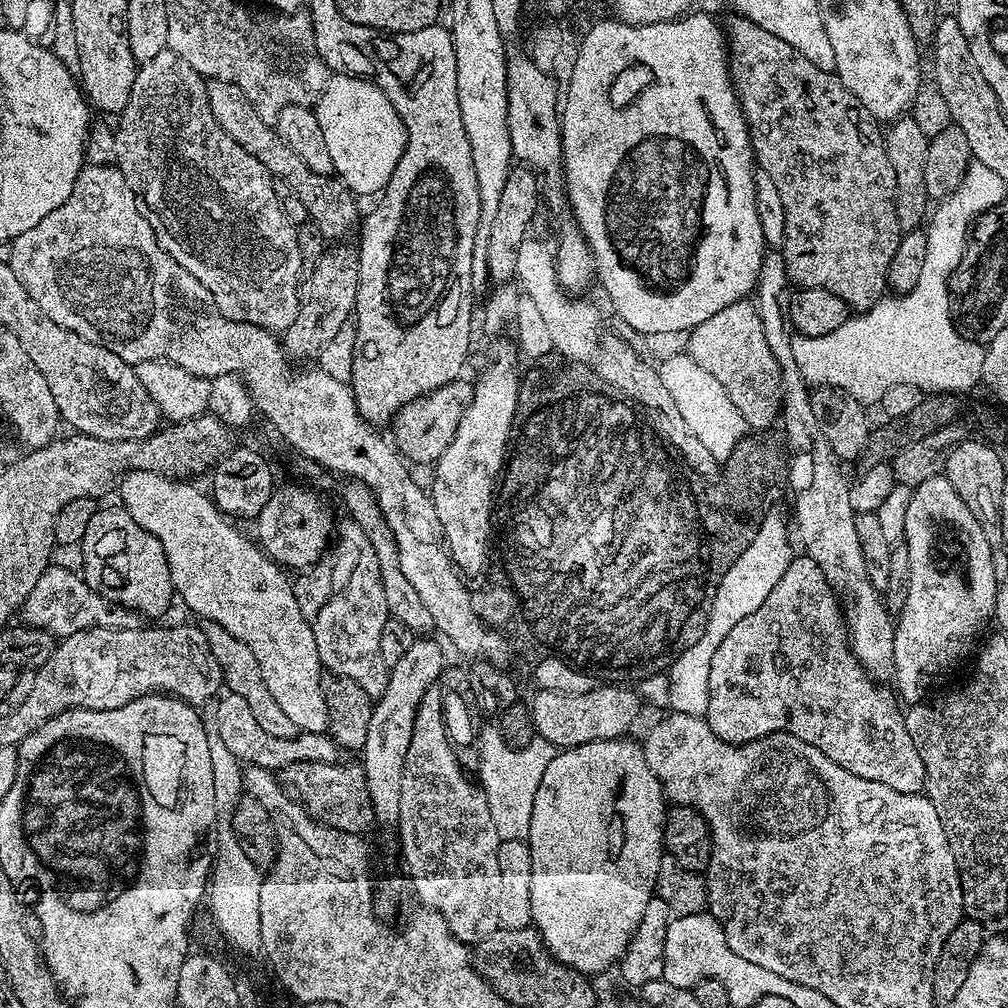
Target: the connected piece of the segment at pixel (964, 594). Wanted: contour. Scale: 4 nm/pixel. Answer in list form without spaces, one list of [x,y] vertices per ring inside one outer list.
[[[943,474],[927,478],[913,487],[904,522],[905,536],[902,544],[904,548],[908,547],[908,593],[904,596],[900,620],[898,616],[894,624],[894,681],[901,701],[919,702],[925,699],[927,692],[924,691],[943,672],[950,671],[959,660],[966,659],[968,655],[969,659],[973,655],[981,639],[980,631],[994,617],[996,579],[990,542],[986,542],[986,534],[982,534],[978,518],[970,514],[970,506],[958,498],[958,490],[950,486]]]

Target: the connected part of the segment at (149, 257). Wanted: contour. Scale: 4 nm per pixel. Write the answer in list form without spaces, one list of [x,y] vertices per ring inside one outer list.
[[[85,163],[83,170],[80,171],[76,179],[74,190],[70,192],[70,198],[66,198],[66,202],[62,202],[62,206],[58,206],[58,210],[54,210],[51,214],[46,214],[46,218],[42,218],[42,222],[38,222],[38,226],[26,230],[26,234],[18,234],[18,238],[13,240],[11,245],[12,257],[10,263],[14,274],[18,274],[18,282],[22,282],[22,286],[26,286],[26,294],[30,294],[30,298],[34,298],[34,302],[38,302],[38,306],[42,306],[42,314],[46,314],[46,318],[54,318],[54,322],[58,322],[58,326],[66,326],[66,330],[70,330],[74,334],[78,334],[82,338],[86,338],[95,344],[101,344],[106,350],[118,354],[118,358],[122,358],[126,363],[133,366],[141,364],[142,362],[150,362],[151,360],[165,360],[174,366],[178,366],[182,370],[190,370],[190,374],[198,374],[205,378],[221,376],[222,374],[234,374],[240,377],[244,385],[248,387],[249,394],[252,396],[255,411],[259,413],[259,415],[261,412],[261,414],[276,427],[277,434],[280,435],[294,451],[301,452],[299,454],[301,457],[307,460],[313,460],[315,464],[321,464],[325,470],[335,474],[337,477],[360,480],[362,483],[368,485],[373,495],[376,496],[378,506],[382,510],[382,514],[386,518],[386,522],[390,526],[390,530],[396,539],[398,556],[402,562],[402,574],[406,574],[406,578],[409,579],[410,584],[414,586],[414,588],[418,590],[418,594],[421,595],[422,602],[426,602],[426,610],[430,610],[430,618],[432,619],[435,631],[437,633],[440,631],[441,634],[439,633],[439,635],[443,637],[449,645],[452,643],[462,655],[473,656],[471,658],[473,661],[504,666],[507,665],[507,661],[509,662],[513,659],[514,655],[505,648],[507,635],[505,635],[503,631],[485,624],[484,621],[480,619],[477,609],[474,607],[474,596],[468,593],[467,586],[460,581],[461,573],[454,567],[452,557],[448,554],[447,547],[444,543],[444,531],[438,522],[438,514],[434,510],[434,502],[432,501],[431,495],[429,495],[425,489],[423,492],[423,490],[416,485],[415,478],[408,473],[409,465],[406,463],[404,457],[396,451],[395,447],[393,447],[389,441],[387,444],[387,442],[376,433],[379,431],[361,418],[360,411],[356,408],[356,399],[354,398],[351,387],[349,387],[345,381],[330,378],[330,374],[319,370],[300,373],[292,372],[291,366],[288,365],[290,360],[286,355],[286,349],[283,343],[281,343],[273,333],[267,332],[266,329],[259,328],[253,324],[247,324],[246,322],[227,320],[218,310],[218,306],[214,302],[214,294],[210,294],[210,290],[206,290],[206,286],[202,286],[202,282],[198,282],[198,278],[194,278],[194,274],[190,274],[190,270],[178,266],[178,262],[174,262],[174,258],[170,253],[161,246],[159,238],[156,237],[156,229],[153,221],[142,211],[142,204],[136,192],[130,186],[130,182],[126,182],[122,170],[117,168],[115,163]]]

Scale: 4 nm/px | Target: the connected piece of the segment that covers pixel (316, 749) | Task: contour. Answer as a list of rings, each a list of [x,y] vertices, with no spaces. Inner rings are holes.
[[[228,692],[219,697],[219,704],[216,710],[218,722],[215,733],[226,746],[226,750],[230,750],[230,754],[234,754],[234,758],[238,758],[241,762],[252,761],[257,768],[279,770],[298,762],[335,764],[341,759],[340,745],[327,732],[300,732],[292,740],[276,738],[274,734],[262,730],[262,725],[254,719],[254,713],[250,711],[246,698],[238,698],[238,694]]]

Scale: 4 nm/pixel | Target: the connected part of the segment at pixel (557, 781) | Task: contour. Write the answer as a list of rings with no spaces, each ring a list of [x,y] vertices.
[[[617,738],[615,740],[595,740],[589,744],[579,744],[573,748],[565,748],[557,751],[556,757],[550,762],[550,766],[546,766],[546,774],[542,774],[542,786],[538,786],[538,794],[534,794],[534,814],[530,814],[530,834],[526,841],[530,850],[530,858],[532,859],[532,869],[530,870],[530,914],[532,915],[532,924],[534,925],[540,937],[544,940],[544,947],[548,949],[553,958],[559,964],[564,964],[567,968],[571,968],[573,972],[583,972],[585,974],[593,974],[592,972],[604,972],[608,967],[615,965],[623,956],[626,946],[630,942],[630,938],[634,934],[634,930],[638,930],[638,922],[642,922],[642,914],[646,914],[646,905],[649,904],[656,895],[656,879],[658,878],[658,866],[662,862],[662,858],[666,855],[664,850],[664,813],[666,811],[666,797],[664,787],[660,784],[660,779],[652,773],[650,766],[646,762],[646,754],[643,747],[639,743],[636,744],[629,738]]]

